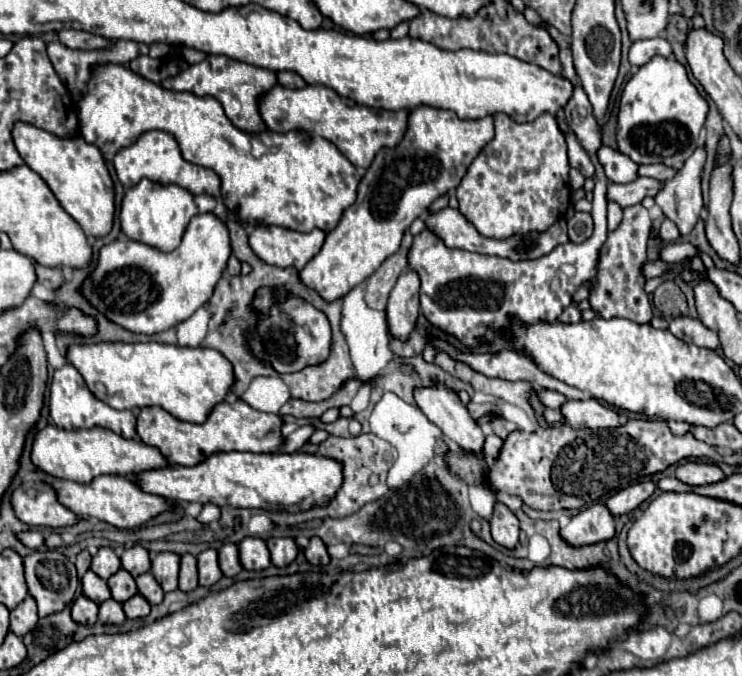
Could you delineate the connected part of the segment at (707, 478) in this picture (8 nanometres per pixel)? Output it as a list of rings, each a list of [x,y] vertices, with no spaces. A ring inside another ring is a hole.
[[[687,461],[683,465],[677,467],[675,477],[687,485],[711,485],[711,483],[719,483],[725,479],[723,471],[713,465],[713,463],[695,463],[695,461]]]

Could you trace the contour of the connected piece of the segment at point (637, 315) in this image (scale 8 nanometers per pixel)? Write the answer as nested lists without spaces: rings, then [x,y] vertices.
[[[631,205],[623,209],[623,221],[615,231],[609,233],[599,261],[599,273],[593,279],[593,287],[589,293],[589,303],[597,311],[599,317],[625,317],[637,323],[649,323],[653,313],[649,305],[649,297],[643,291],[645,279],[641,275],[641,265],[647,261],[647,241],[649,241],[651,219],[647,209],[639,205]]]

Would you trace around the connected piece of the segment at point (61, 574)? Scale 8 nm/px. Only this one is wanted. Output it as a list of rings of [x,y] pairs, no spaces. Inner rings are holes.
[[[35,551],[23,559],[25,565],[25,579],[29,585],[29,595],[39,605],[39,617],[53,615],[57,611],[63,611],[75,597],[79,579],[75,565],[59,551]]]

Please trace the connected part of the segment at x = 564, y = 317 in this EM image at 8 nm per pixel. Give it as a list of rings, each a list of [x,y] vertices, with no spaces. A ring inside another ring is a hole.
[[[573,301],[573,303],[561,313],[561,317],[559,317],[561,323],[577,323],[579,319],[581,319],[581,311],[579,311],[579,307],[577,307],[575,301]]]

